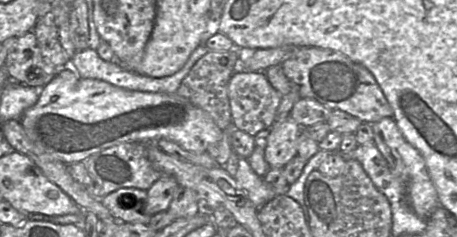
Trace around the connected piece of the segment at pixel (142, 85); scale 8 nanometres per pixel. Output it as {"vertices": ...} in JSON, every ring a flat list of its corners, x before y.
{"vertices":[[205,44,199,45,190,55,185,65,177,71,175,74,166,77,150,77,146,75,141,75,128,70,120,66,116,61,105,61,100,58,97,50,86,49,82,51,77,51,74,56,69,60,64,68,70,69,75,74,78,74,82,78,98,79,108,82,114,86,131,90,131,91,142,91,142,92,153,92,153,93,175,93,180,86,182,80,189,73,194,64,203,57,209,49]]}

